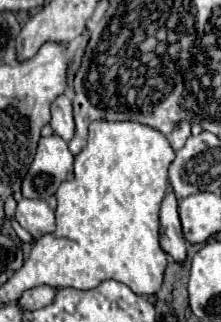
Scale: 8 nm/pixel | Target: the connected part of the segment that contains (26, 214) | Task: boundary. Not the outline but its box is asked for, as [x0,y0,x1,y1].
[16,198,56,238]

